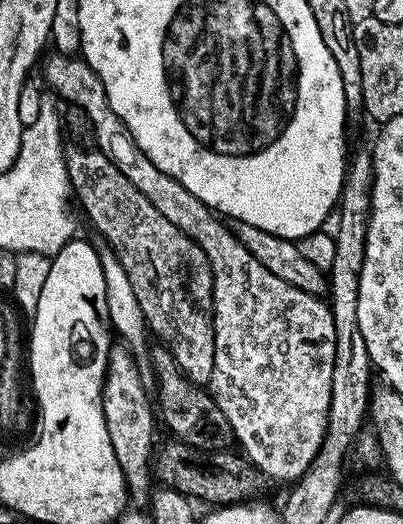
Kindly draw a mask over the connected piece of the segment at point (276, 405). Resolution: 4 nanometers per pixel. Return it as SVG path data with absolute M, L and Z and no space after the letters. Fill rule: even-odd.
M50 53L50 58L45 62L45 78L48 89L58 95L62 103L69 106L78 106L87 112L87 116L93 125L93 137L101 153L107 155L207 256L211 264L213 276L213 335L215 336L215 368L211 372L211 380L207 383L207 389L213 395L215 404L227 416L227 420L233 429L233 437L236 445L241 445L244 457L248 458L253 465L258 466L268 479L277 482L296 483L298 478L309 471L310 464L315 460L319 448L325 439L325 429L329 420L329 405L331 404L331 372L335 368L335 324L333 314L329 311L328 301L322 300L316 294L308 294L299 288L295 288L287 280L279 280L247 248L237 239L236 233L224 226L226 223L209 207L201 201L179 180L167 176L141 151L139 144L131 136L131 132L115 116L111 104L107 100L107 92L103 88L103 80L95 76L95 72L87 65L85 59L72 54Z

